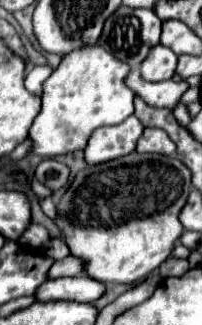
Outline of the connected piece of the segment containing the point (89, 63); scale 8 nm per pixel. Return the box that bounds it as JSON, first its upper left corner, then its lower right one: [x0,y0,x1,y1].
[29,45,135,157]

